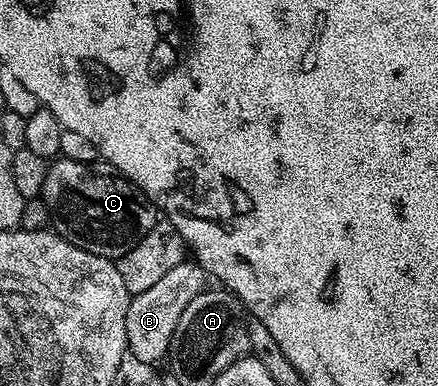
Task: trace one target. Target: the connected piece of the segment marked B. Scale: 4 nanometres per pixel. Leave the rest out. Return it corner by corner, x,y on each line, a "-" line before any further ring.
186,258
175,270
170,270
155,286
143,290
143,294
132,297
127,306
127,352
139,358
139,362
156,365
157,360
164,361
169,354
171,338
183,310
191,306
193,299
206,291
207,273
200,264

